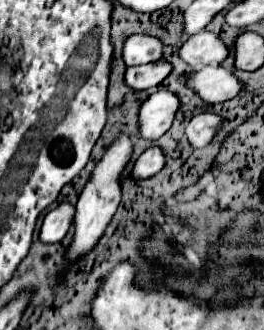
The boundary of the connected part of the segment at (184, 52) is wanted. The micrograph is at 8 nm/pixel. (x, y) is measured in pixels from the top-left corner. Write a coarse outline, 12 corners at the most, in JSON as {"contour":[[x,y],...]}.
{"contour":[[201,31],[181,41],[179,57],[191,67],[219,65],[227,45]]}

